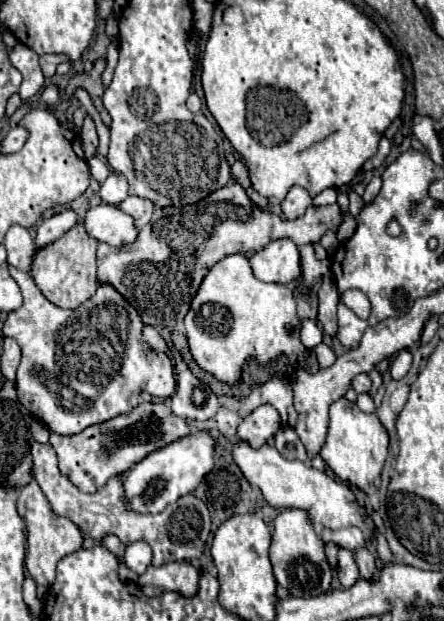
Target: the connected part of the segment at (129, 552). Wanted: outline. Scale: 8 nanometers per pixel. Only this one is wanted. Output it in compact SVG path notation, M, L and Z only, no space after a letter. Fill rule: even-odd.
M134 541L130 545L126 545L126 553L124 553L124 563L136 571L138 575L144 573L148 569L148 565L152 563L152 549L148 547L148 543L144 541Z

